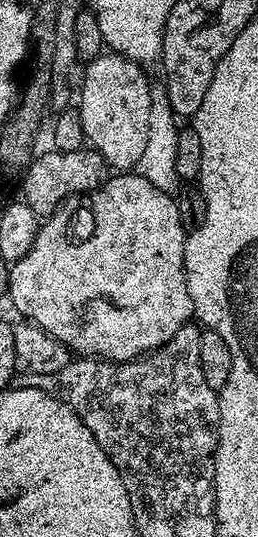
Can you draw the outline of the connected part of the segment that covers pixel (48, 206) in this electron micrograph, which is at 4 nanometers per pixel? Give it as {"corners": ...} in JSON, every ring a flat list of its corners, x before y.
{"corners":[[86,146,79,150,71,150,70,152,59,152,56,150,48,150,38,155,28,168,25,169,21,180,21,192,24,202,27,206,31,206,31,210,35,210,38,218,48,218,62,207,64,200,69,200,72,196,77,196,80,192,92,194,101,187,107,176,107,165,105,159,92,147]]}

